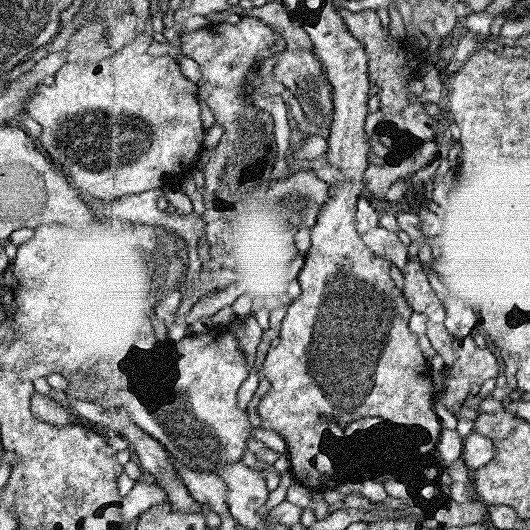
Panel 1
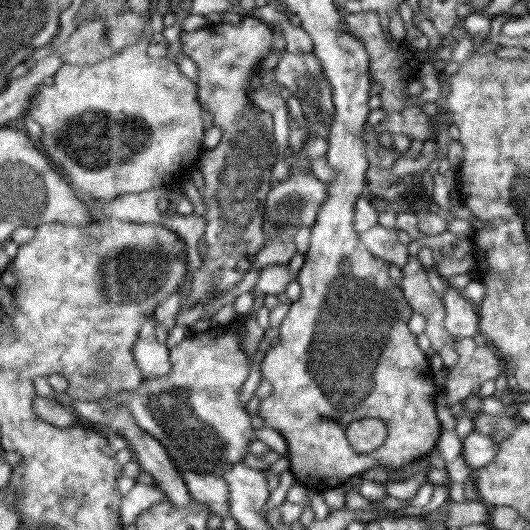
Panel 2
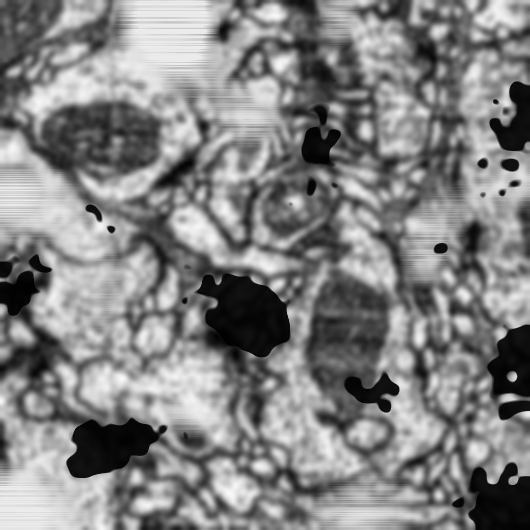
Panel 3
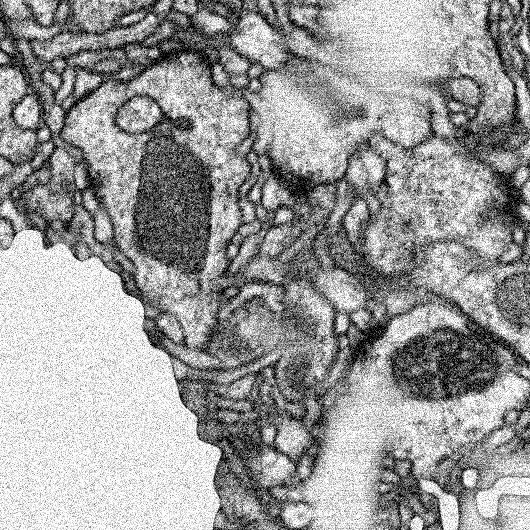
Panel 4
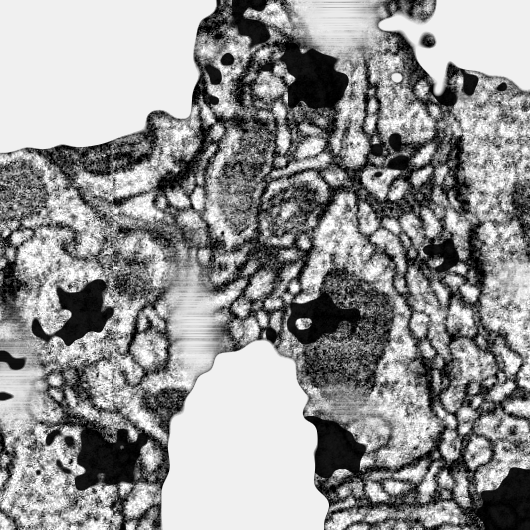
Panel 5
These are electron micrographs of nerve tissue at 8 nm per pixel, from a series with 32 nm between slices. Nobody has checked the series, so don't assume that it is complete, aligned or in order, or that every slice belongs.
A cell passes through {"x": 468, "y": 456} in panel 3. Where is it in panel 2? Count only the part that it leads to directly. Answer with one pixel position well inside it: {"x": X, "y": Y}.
{"x": 480, "y": 449}

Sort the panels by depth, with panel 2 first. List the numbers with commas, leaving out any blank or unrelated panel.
2, 1, 5, 4, 3

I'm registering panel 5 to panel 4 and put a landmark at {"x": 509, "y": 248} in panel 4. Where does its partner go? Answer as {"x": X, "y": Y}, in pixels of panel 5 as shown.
{"x": 21, "y": 244}

